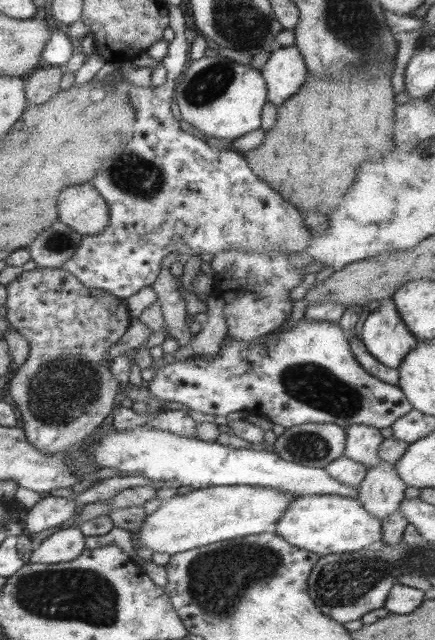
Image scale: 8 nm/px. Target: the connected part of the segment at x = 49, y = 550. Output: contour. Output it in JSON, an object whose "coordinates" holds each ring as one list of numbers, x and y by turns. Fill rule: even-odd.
{"coordinates":[[79,526,60,529,44,539,37,549,32,551,29,562,32,564,58,564,74,561,86,549,86,537]]}

